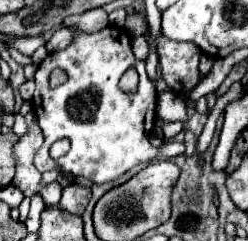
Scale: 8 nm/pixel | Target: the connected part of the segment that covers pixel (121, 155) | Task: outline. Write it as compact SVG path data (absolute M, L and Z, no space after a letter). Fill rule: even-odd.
M103 28L95 34L75 34L75 42L59 52L51 52L47 54L47 58L39 64L37 72L35 72L35 96L33 96L33 110L37 114L39 126L43 130L45 142L39 148L37 156L35 156L35 166L39 172L47 172L53 168L59 168L61 172L73 174L73 176L85 176L95 184L101 182L109 182L119 178L123 172L131 170L135 164L141 162L149 162L155 154L173 158L173 156L181 156L185 154L185 142L170 142L160 147L151 146L149 144L149 130L153 130L153 116L155 116L155 96L157 90L153 86L153 82L147 78L145 72L145 62L139 62L133 54L131 54L131 38L125 30L119 28ZM61 68L67 74L67 82L51 88L49 86L49 74ZM135 68L139 74L139 86L135 92L123 92L119 88L119 78L129 70ZM61 138L71 140L71 152L67 152L65 156L61 156L59 160L53 160L47 152L49 146Z

